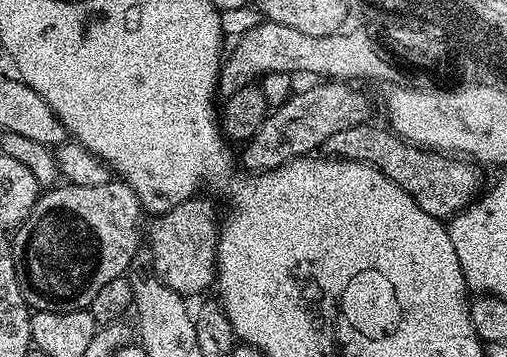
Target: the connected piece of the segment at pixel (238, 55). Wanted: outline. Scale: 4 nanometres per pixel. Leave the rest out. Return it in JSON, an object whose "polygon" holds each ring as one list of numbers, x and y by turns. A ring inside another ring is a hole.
{"polygon":[[268,19,262,22,249,28,222,62,220,79,217,81,218,94,222,98,235,95,236,91,254,84,267,74,307,73,317,76,314,77,317,79,334,80,336,75,383,75,387,71,387,67,375,57,363,35,322,39,296,31,286,24]]}

